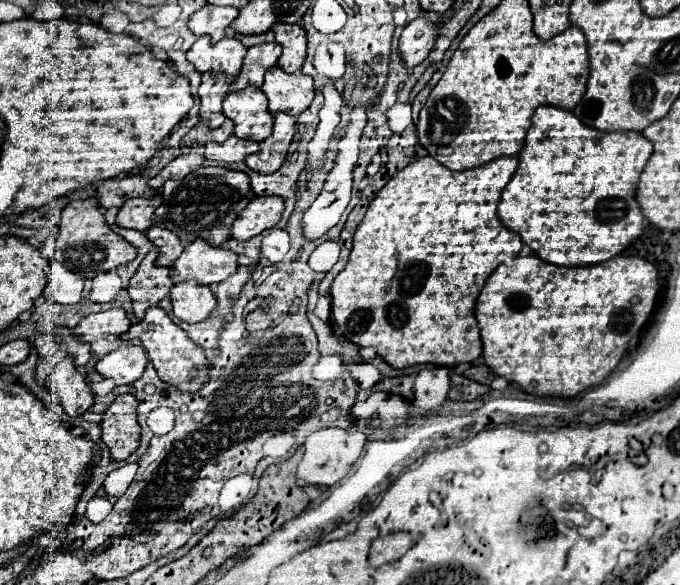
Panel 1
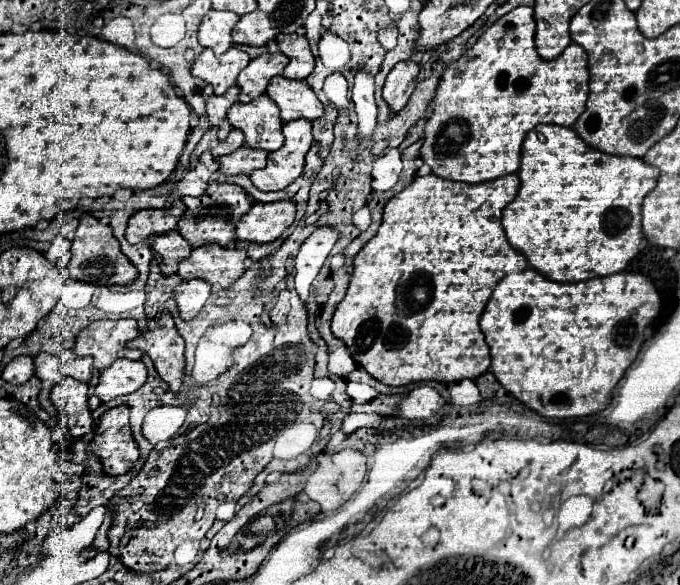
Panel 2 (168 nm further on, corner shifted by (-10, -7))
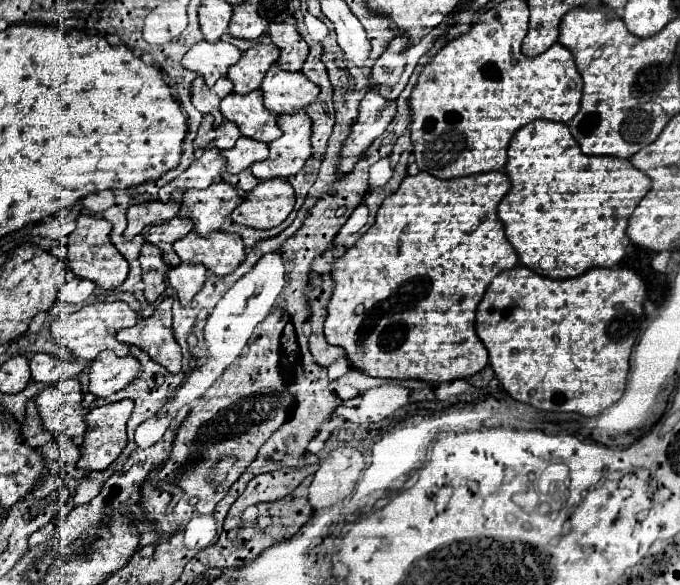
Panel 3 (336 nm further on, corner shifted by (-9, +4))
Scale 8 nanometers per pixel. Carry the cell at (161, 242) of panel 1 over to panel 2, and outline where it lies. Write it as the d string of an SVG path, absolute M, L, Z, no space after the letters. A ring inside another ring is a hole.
M176 230L152 236L148 242L150 242L150 248L162 256L160 268L164 274L176 274L180 260L188 258L192 252L192 246Z

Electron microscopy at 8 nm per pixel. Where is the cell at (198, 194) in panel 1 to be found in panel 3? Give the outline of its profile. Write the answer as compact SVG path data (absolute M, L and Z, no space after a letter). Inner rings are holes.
M213 183L203 191L185 191L179 215L195 221L195 233L207 235L209 231L223 229L231 211L243 201L239 191L229 183Z

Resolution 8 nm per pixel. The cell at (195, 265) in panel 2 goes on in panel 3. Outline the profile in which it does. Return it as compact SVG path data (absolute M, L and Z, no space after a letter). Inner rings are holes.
M213 231L209 235L187 233L173 245L181 261L201 263L211 273L223 277L233 273L245 259L245 245L237 233Z

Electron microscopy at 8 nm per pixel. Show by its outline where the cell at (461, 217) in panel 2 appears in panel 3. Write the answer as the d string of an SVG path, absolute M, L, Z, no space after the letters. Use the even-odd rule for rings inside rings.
M421 171L407 175L399 189L383 201L375 225L331 269L335 289L327 303L325 339L345 349L353 369L369 377L421 379L437 385L467 379L487 365L487 349L475 333L475 309L493 277L519 263L497 221L497 205L507 191L509 177L501 171L453 181L441 181Z

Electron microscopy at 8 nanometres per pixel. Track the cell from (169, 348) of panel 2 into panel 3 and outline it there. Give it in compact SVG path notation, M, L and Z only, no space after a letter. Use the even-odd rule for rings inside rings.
M167 297L151 317L141 319L135 327L117 331L117 341L137 345L155 363L163 365L171 373L181 371L181 347L171 329L171 299Z

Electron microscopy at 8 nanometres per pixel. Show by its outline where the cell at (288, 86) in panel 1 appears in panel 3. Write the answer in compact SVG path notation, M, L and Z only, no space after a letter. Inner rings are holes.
M277 65L265 73L261 91L265 107L275 115L305 109L319 95L319 87L311 83L301 71L289 73Z

